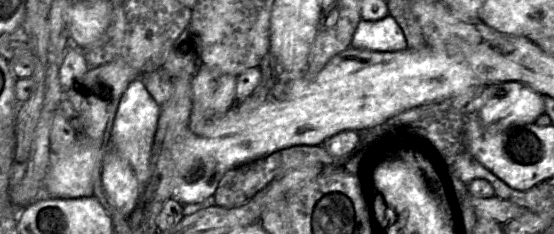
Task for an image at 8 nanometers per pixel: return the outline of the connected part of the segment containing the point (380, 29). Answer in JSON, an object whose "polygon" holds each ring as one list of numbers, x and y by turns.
{"polygon":[[394,17,369,21,361,19,351,41,351,47,379,52,408,49,407,39]]}

